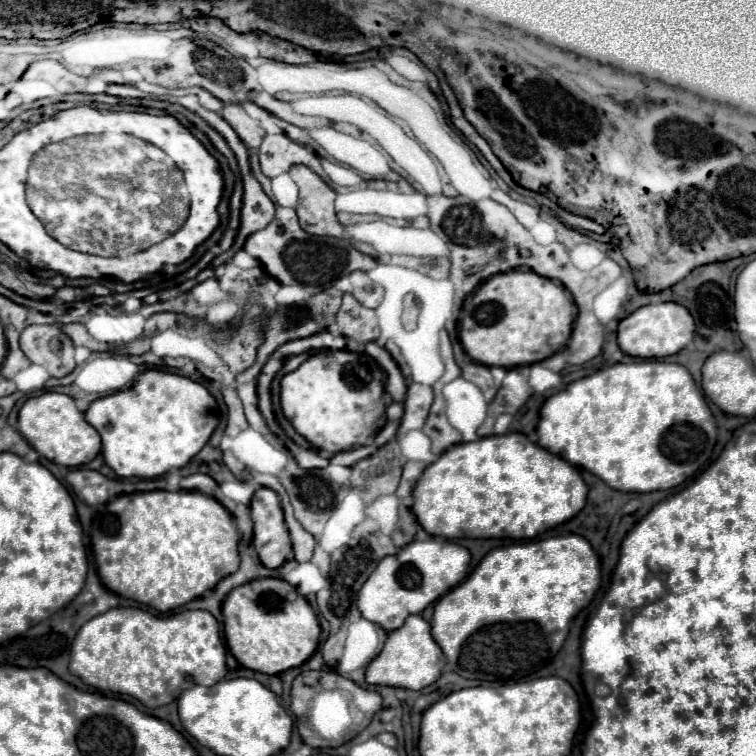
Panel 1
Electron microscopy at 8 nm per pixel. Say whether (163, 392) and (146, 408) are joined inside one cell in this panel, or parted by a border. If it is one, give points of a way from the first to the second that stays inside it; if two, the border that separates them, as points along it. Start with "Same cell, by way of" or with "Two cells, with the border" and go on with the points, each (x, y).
Same cell, by way of (156, 402)

